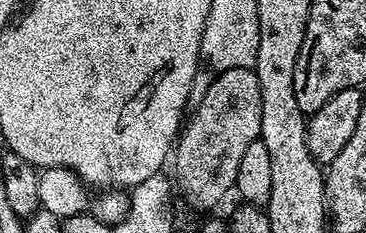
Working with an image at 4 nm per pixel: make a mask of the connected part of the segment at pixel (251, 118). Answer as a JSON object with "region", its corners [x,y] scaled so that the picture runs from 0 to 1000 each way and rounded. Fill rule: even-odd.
{"region":[[[623,292],[587,313],[574,373],[552,403],[541,459],[516,494],[500,536],[470,648],[470,712],[475,695],[473,777],[484,811],[497,811],[508,867],[541,901],[574,901],[617,828],[639,815],[645,738],[656,721],[656,687],[667,670],[678,618],[708,605],[716,451],[710,446],[710,343],[691,300],[678,292]]]}

